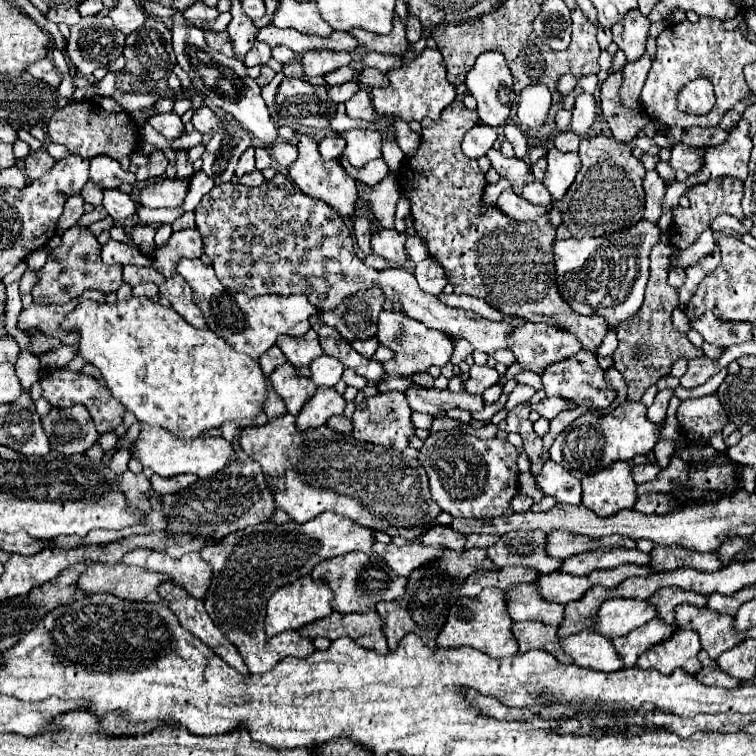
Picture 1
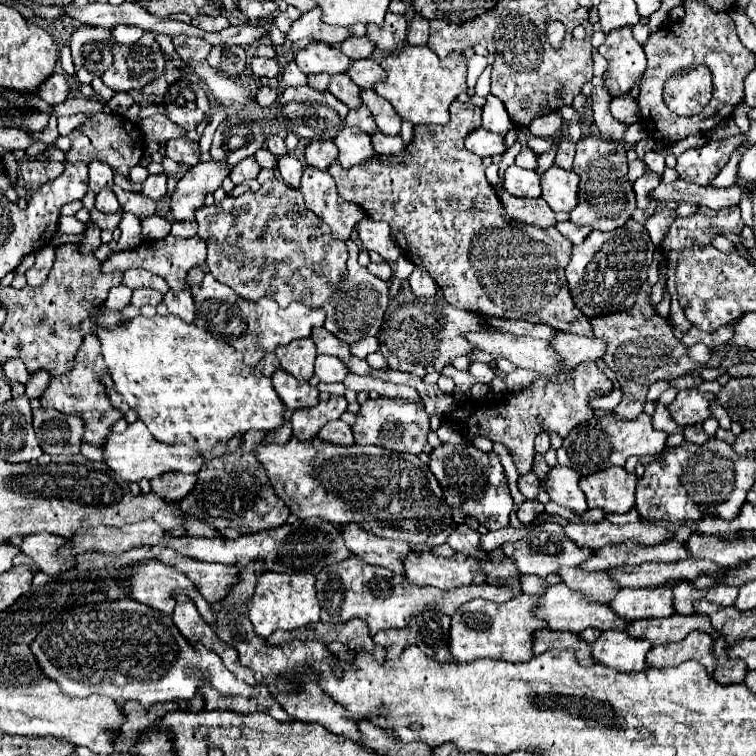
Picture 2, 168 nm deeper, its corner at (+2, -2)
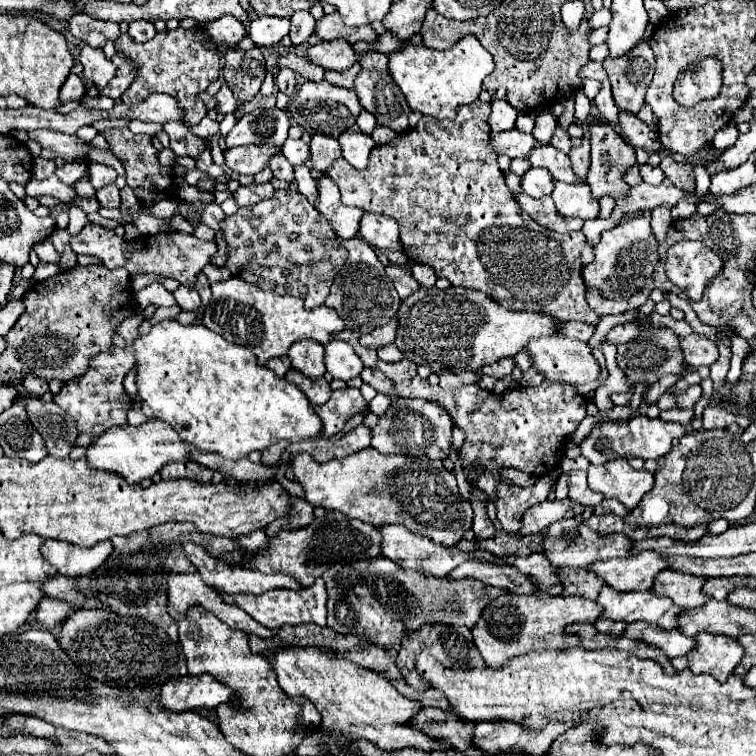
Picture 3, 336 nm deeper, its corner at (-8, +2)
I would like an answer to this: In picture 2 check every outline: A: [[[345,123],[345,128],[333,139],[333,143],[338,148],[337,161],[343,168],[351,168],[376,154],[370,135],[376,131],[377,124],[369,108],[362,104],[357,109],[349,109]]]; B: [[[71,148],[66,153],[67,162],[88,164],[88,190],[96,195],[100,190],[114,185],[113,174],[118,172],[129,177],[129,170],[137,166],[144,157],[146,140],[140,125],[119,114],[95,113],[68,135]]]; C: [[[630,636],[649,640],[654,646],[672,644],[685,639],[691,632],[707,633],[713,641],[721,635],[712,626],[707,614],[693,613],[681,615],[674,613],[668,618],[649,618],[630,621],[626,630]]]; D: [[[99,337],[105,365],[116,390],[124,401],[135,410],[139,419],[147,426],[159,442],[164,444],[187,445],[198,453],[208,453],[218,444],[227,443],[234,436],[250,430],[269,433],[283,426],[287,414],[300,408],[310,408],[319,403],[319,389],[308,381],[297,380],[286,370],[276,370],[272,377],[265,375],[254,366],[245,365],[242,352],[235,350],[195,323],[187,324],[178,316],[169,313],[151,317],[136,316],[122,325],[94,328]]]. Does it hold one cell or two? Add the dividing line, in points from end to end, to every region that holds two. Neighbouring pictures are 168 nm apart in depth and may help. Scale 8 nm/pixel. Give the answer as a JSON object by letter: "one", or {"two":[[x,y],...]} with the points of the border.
{"A":{"two":[[346,125],[355,126],[369,135]]},"B":{"two":[[88,165],[95,160],[104,161],[114,171]]},"C":"one","D":{"two":[[271,377],[271,383],[276,393],[289,412]]}}

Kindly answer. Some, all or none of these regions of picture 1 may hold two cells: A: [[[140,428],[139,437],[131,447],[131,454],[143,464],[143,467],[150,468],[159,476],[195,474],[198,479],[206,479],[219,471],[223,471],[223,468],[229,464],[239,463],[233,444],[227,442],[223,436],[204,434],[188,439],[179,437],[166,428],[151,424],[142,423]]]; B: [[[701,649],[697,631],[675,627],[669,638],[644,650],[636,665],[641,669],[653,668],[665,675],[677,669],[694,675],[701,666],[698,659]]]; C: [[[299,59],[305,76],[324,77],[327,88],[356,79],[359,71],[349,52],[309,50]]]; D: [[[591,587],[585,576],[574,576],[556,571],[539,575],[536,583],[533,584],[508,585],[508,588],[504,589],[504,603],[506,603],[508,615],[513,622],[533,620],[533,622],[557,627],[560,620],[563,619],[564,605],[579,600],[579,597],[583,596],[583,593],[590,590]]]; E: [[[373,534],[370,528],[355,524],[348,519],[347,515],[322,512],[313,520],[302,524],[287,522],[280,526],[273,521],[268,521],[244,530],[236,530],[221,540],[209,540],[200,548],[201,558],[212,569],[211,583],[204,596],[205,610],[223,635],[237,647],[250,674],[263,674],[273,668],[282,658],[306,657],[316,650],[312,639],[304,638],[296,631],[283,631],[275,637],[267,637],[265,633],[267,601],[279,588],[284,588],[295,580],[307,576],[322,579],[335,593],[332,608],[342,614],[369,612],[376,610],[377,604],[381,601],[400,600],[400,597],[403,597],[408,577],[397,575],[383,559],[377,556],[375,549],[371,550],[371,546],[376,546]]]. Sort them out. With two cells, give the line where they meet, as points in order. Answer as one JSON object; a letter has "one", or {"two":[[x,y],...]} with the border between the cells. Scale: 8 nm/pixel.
{"A":"one","B":"one","C":{"two":[[352,63],[341,65],[327,73],[324,77]]},"D":{"two":[[536,583],[535,587],[545,600],[563,605]]},"E":{"two":[[375,554],[369,555],[356,550],[328,557],[323,559],[310,575]]}}

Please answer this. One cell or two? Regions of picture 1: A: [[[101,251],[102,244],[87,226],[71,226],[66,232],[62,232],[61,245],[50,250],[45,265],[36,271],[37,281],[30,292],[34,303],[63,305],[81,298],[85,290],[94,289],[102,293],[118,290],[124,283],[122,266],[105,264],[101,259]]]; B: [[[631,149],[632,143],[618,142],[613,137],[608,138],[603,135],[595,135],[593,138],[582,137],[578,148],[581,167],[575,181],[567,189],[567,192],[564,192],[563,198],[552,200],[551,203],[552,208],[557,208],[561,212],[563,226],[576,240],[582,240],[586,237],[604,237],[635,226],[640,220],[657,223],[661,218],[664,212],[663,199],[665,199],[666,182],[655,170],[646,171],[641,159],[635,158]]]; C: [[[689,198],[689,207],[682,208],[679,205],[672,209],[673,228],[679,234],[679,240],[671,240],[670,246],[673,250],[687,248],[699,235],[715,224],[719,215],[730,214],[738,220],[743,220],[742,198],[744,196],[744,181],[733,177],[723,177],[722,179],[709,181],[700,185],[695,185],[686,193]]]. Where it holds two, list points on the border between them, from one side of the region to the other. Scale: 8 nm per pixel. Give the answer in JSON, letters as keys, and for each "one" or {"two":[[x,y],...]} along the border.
{"A":"one","B":{"two":[[647,171],[642,179],[643,194],[645,196],[644,219]]},"C":"one"}

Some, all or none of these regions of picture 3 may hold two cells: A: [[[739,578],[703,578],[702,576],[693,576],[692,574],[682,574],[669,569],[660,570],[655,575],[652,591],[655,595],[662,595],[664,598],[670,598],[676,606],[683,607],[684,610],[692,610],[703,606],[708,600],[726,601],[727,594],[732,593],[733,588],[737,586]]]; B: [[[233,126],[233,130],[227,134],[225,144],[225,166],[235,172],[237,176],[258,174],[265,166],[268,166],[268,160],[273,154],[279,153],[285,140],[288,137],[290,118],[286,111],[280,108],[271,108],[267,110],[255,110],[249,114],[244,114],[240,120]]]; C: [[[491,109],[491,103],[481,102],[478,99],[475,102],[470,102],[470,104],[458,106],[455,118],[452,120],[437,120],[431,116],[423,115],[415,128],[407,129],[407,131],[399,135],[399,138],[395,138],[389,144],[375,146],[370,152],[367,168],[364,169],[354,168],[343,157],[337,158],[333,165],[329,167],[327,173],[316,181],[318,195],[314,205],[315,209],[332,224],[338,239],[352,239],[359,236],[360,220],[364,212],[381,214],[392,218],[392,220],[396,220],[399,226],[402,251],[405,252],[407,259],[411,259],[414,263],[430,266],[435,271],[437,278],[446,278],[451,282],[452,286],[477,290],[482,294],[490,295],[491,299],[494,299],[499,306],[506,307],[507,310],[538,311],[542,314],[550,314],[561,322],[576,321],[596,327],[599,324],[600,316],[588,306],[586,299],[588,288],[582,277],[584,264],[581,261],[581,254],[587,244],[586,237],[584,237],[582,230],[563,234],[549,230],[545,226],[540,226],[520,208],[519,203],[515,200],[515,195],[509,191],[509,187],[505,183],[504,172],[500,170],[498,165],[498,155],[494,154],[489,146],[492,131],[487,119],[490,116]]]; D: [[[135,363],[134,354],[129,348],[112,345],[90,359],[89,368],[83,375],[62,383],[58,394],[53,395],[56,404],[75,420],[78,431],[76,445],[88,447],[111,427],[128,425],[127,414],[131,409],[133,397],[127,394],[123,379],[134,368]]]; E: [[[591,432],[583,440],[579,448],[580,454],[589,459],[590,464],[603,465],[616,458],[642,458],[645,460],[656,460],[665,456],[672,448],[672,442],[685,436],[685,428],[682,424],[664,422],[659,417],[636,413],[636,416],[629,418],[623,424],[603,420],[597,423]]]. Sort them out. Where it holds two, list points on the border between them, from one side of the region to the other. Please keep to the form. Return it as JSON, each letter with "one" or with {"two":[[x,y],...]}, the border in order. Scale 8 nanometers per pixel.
{"A":{"two":[[705,578],[701,591],[710,598]]},"B":{"two":[[279,147],[249,144],[227,149]]},"C":{"two":[[325,175],[334,181],[338,187],[340,199],[346,205],[356,206],[364,211]]},"D":"one","E":"one"}

